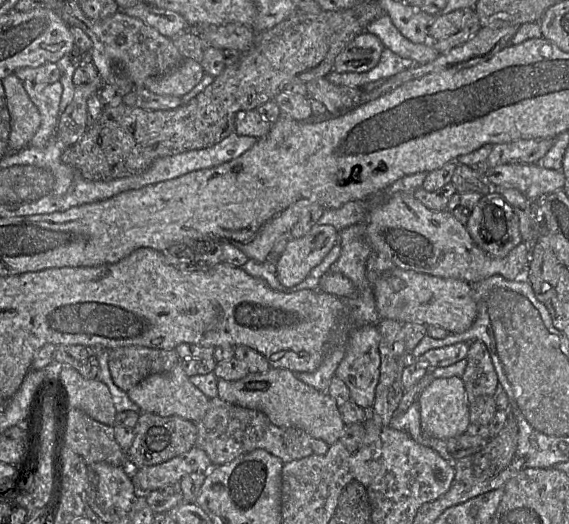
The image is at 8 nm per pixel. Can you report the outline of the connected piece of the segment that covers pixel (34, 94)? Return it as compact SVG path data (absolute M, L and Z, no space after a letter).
M24 81L23 85L24 90L38 108L41 116L40 127L29 146L33 148L44 148L50 138L55 135L60 117L63 86L60 81L49 85Z

